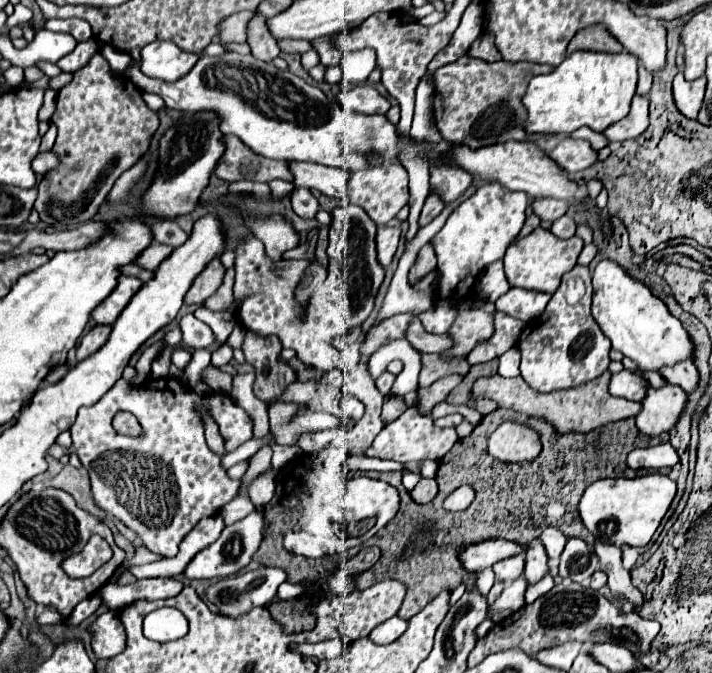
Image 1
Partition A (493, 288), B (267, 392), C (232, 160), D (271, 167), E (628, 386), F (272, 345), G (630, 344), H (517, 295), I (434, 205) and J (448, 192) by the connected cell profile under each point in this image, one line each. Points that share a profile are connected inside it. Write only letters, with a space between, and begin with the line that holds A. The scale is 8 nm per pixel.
A
B F
C D
E
G
H
I
J

